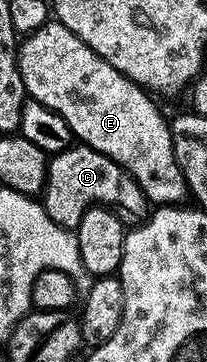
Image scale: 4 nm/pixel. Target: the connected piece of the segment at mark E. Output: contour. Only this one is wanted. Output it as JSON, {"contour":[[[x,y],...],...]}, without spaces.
{"contour":[[[50,22],[39,30],[28,33],[16,49],[17,68],[21,71],[21,81],[32,99],[62,116],[74,137],[88,148],[107,154],[121,165],[134,182],[143,190],[145,199],[153,206],[177,206],[186,199],[187,189],[179,162],[175,158],[173,139],[169,129],[170,121],[157,109],[158,101],[135,81],[128,80],[115,66],[111,66],[95,50],[91,50],[67,26]]]}

